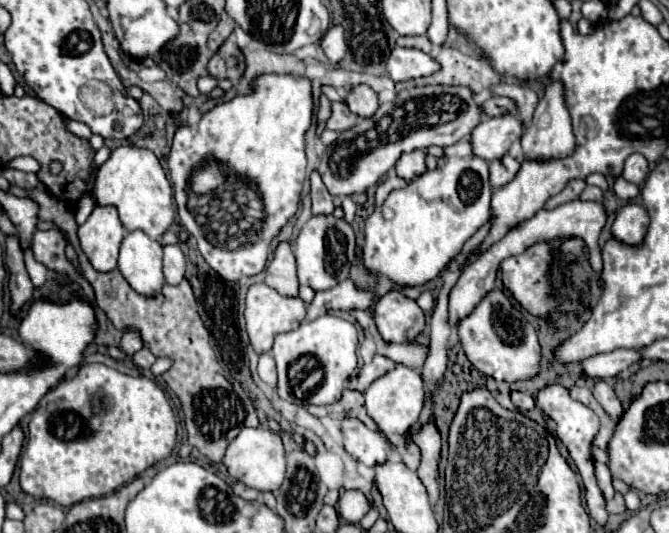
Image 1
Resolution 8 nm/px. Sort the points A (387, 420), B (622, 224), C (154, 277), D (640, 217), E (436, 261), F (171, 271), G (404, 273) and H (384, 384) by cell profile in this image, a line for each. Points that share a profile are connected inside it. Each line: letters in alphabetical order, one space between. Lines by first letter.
A H
B D
C
E G
F

